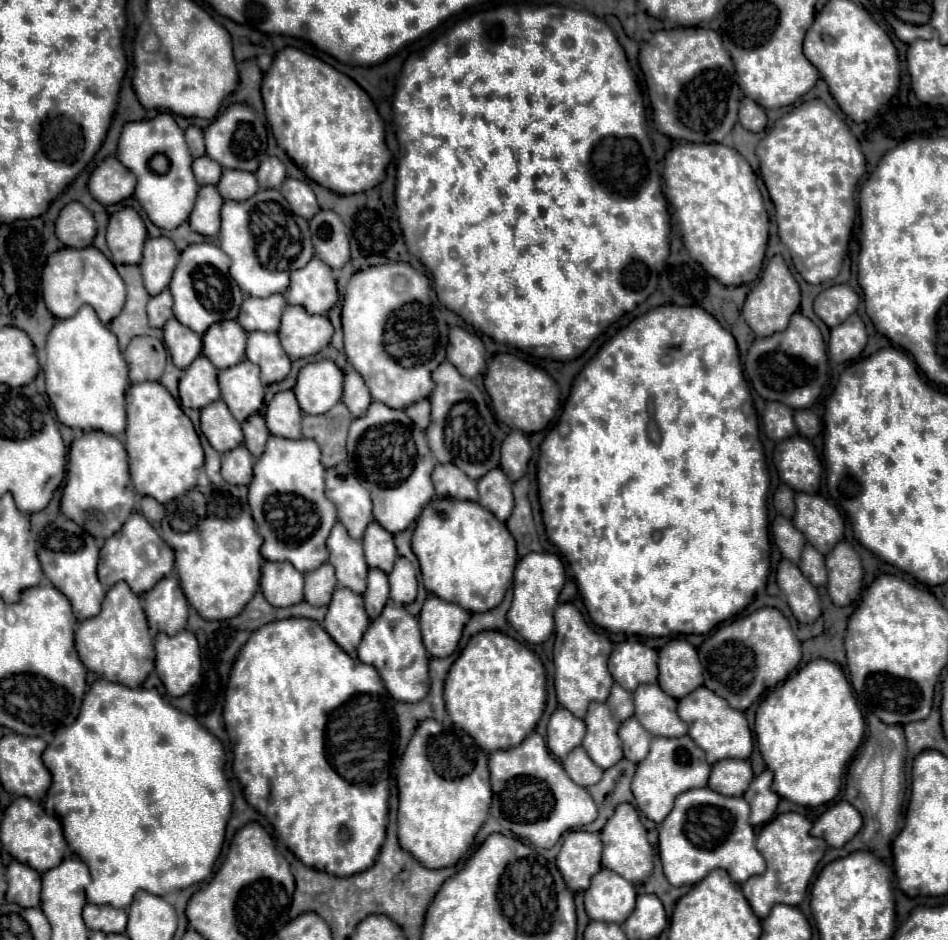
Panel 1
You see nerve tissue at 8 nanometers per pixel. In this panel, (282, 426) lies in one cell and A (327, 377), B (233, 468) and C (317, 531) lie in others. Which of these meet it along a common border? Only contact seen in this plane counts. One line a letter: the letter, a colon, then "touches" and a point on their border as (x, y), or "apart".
A: touches (297, 401)
B: apart
C: touches (285, 437)

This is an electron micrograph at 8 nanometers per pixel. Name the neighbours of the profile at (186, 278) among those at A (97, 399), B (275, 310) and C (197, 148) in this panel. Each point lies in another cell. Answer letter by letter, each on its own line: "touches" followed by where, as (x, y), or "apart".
A: apart
B: touches (240, 307)
C: apart

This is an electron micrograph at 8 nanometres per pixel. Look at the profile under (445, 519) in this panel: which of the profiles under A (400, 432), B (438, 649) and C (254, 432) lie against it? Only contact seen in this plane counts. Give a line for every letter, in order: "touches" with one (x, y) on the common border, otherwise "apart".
A: touches (421, 510)
B: touches (450, 602)
C: apart

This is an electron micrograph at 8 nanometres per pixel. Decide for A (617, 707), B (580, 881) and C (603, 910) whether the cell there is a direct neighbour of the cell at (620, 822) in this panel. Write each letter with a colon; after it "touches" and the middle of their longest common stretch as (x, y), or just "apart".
A: apart
B: touches (602, 849)
C: touches (620, 875)

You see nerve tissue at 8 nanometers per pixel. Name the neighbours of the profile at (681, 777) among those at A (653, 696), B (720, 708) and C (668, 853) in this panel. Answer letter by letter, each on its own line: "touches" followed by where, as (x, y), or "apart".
A: touches (670, 736)
B: touches (699, 748)
C: touches (675, 799)

